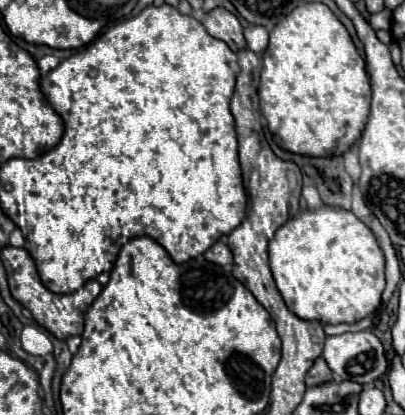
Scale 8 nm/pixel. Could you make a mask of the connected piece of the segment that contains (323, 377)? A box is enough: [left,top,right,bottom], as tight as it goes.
[306,357,332,387]

